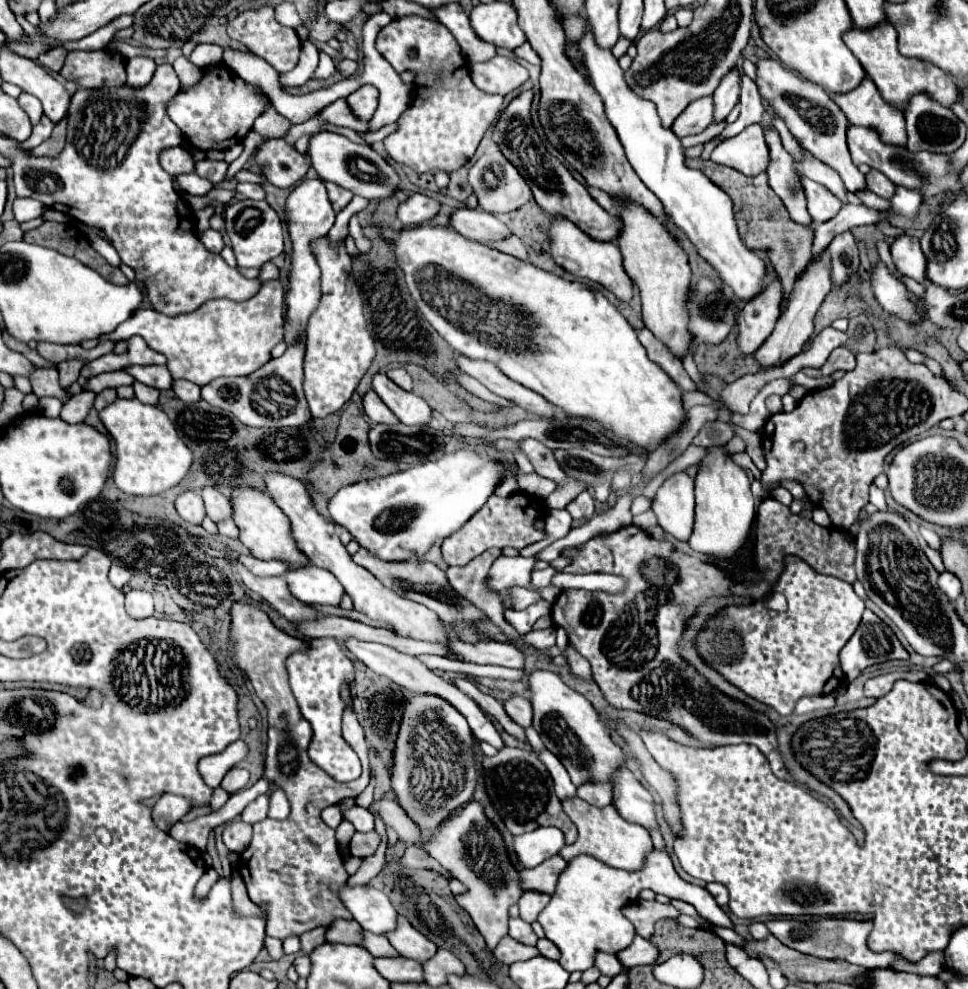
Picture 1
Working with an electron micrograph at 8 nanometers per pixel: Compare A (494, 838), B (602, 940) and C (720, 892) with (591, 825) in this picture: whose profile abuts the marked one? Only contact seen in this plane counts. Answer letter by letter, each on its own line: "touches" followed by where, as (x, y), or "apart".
A: apart
B: touches (611, 865)
C: apart

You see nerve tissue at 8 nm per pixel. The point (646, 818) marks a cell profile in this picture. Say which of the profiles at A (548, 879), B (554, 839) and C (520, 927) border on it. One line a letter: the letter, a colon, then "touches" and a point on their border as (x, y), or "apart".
A: apart
B: apart
C: apart

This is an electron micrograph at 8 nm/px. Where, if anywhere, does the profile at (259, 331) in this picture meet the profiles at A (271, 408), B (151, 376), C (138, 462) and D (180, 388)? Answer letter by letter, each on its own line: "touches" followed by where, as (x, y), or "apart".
A: touches (237, 375)
B: touches (169, 371)
C: apart
D: touches (188, 380)

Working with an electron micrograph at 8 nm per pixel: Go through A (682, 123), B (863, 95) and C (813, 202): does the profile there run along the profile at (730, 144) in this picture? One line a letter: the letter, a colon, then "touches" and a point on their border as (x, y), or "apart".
A: apart
B: apart
C: apart

